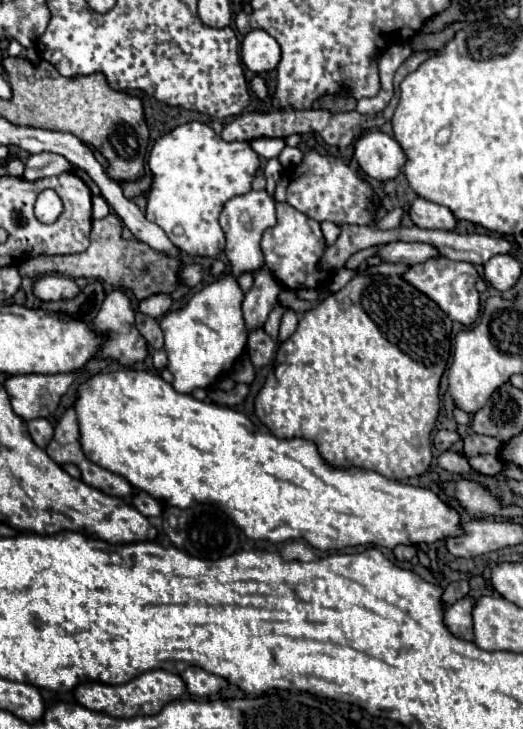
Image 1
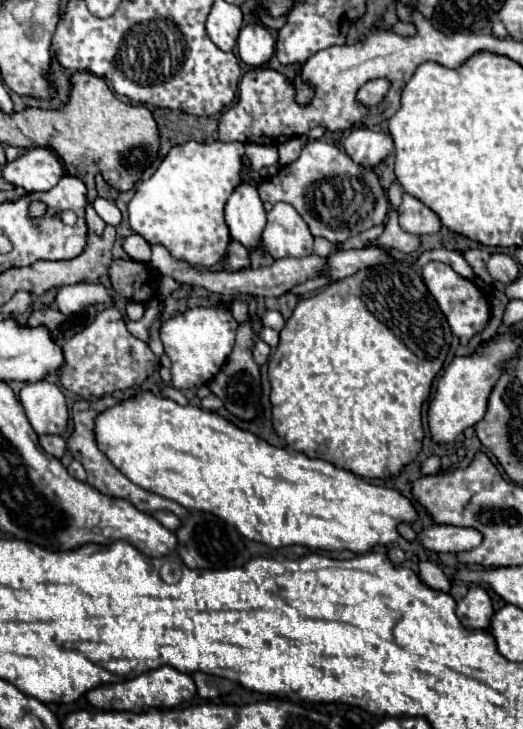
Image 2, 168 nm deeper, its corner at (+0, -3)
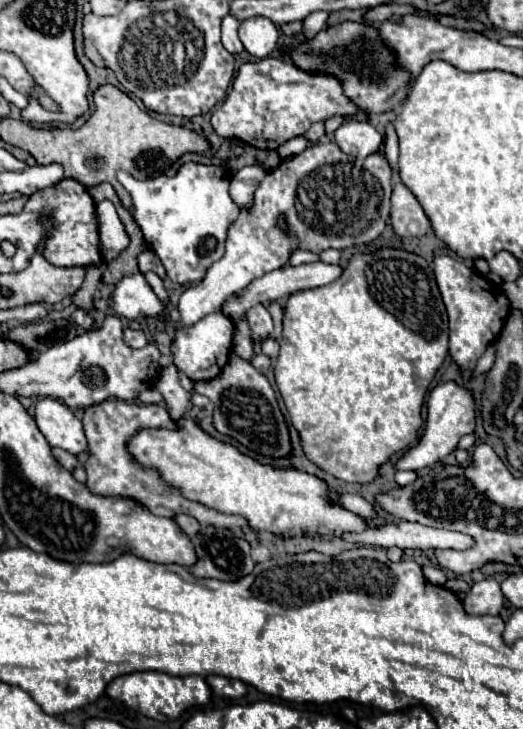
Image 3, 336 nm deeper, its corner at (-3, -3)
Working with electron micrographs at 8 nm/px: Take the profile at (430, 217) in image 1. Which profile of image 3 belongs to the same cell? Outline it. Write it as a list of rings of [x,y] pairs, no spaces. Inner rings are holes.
[[[402,181],[394,183],[390,217],[392,227],[400,237],[422,237],[432,229],[422,205]]]

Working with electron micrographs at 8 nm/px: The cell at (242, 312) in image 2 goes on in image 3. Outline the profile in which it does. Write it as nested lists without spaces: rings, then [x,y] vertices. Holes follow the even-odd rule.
[[[246,315],[236,323],[236,335],[234,335],[234,347],[232,349],[242,359],[252,359],[254,357],[254,343],[252,343],[252,335],[250,335]]]

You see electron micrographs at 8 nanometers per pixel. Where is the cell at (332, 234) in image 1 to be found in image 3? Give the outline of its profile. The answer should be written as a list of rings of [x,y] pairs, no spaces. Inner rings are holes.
[[[296,249],[292,255],[290,255],[290,265],[302,265],[302,263],[314,263],[318,261],[320,257],[312,251],[306,251],[306,249]]]

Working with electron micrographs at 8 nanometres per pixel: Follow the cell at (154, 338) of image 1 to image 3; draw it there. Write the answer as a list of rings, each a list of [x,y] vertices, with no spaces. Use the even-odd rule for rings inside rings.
[[[124,329],[124,339],[130,347],[144,347],[148,345],[146,333],[142,329]]]

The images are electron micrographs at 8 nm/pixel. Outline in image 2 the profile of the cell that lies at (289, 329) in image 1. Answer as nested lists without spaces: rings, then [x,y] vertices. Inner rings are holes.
[[[265,311],[265,313],[261,315],[261,323],[263,323],[265,327],[273,327],[275,331],[281,331],[281,329],[285,327],[285,319],[283,319],[281,313],[277,313],[277,311]]]

